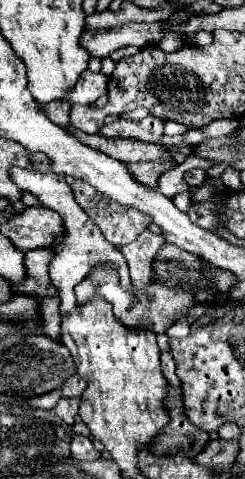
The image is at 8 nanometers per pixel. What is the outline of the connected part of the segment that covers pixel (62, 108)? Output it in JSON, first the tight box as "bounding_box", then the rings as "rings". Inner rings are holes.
{"bounding_box":[43,103,71,131],"rings":[[[51,103],[51,105],[45,105],[43,107],[45,115],[53,123],[57,123],[59,127],[63,127],[65,131],[69,131],[69,127],[71,127],[71,123],[69,123],[69,109],[71,109],[69,103]]]}

